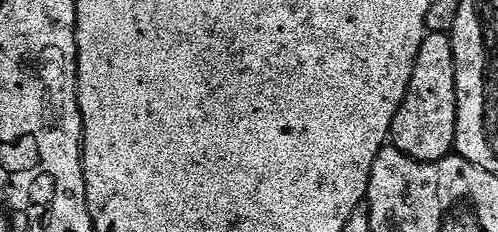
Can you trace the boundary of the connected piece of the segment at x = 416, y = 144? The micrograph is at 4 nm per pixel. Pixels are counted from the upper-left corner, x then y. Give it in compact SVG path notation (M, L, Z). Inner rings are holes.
M426 33L411 72L407 92L389 129L391 145L416 162L437 162L454 153L457 127L457 89L453 40L448 33Z

